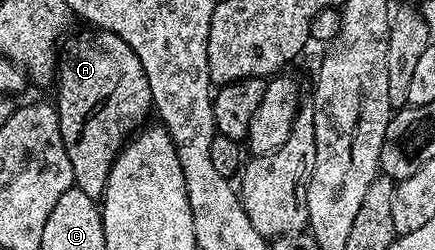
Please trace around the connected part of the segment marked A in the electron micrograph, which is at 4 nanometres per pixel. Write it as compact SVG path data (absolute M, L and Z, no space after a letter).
M89 32L67 36L57 50L56 108L60 136L72 163L74 184L84 195L98 199L106 191L114 160L128 138L147 124L152 98L136 51L114 33Z

